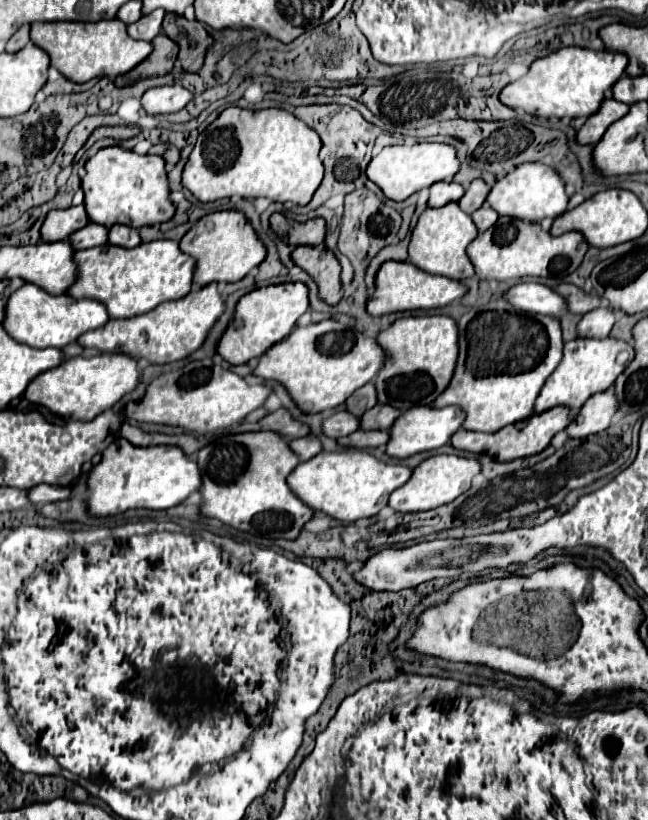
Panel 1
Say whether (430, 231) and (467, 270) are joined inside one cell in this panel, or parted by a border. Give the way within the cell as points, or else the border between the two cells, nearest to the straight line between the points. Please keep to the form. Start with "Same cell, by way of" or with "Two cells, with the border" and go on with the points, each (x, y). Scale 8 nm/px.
Same cell, by way of (450, 250)

